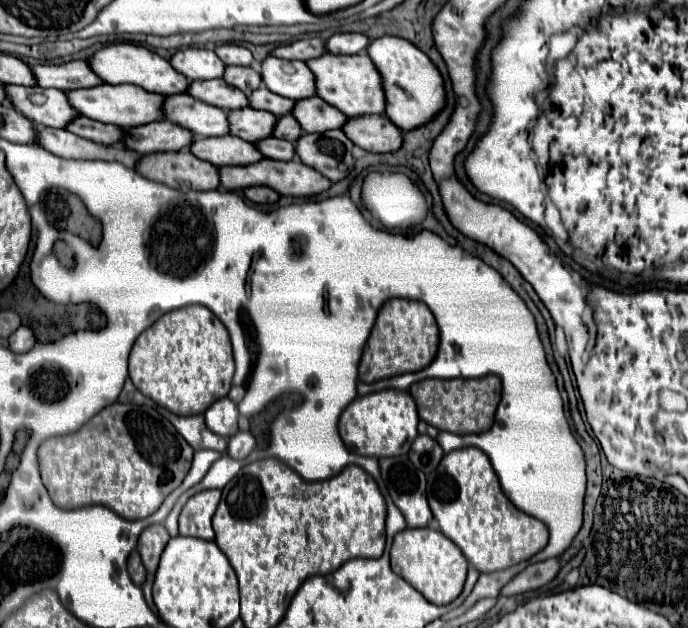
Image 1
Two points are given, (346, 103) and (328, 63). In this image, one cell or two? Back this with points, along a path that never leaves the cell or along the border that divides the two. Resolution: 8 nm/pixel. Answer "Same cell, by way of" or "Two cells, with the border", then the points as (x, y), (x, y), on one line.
Same cell, by way of (335, 72)

